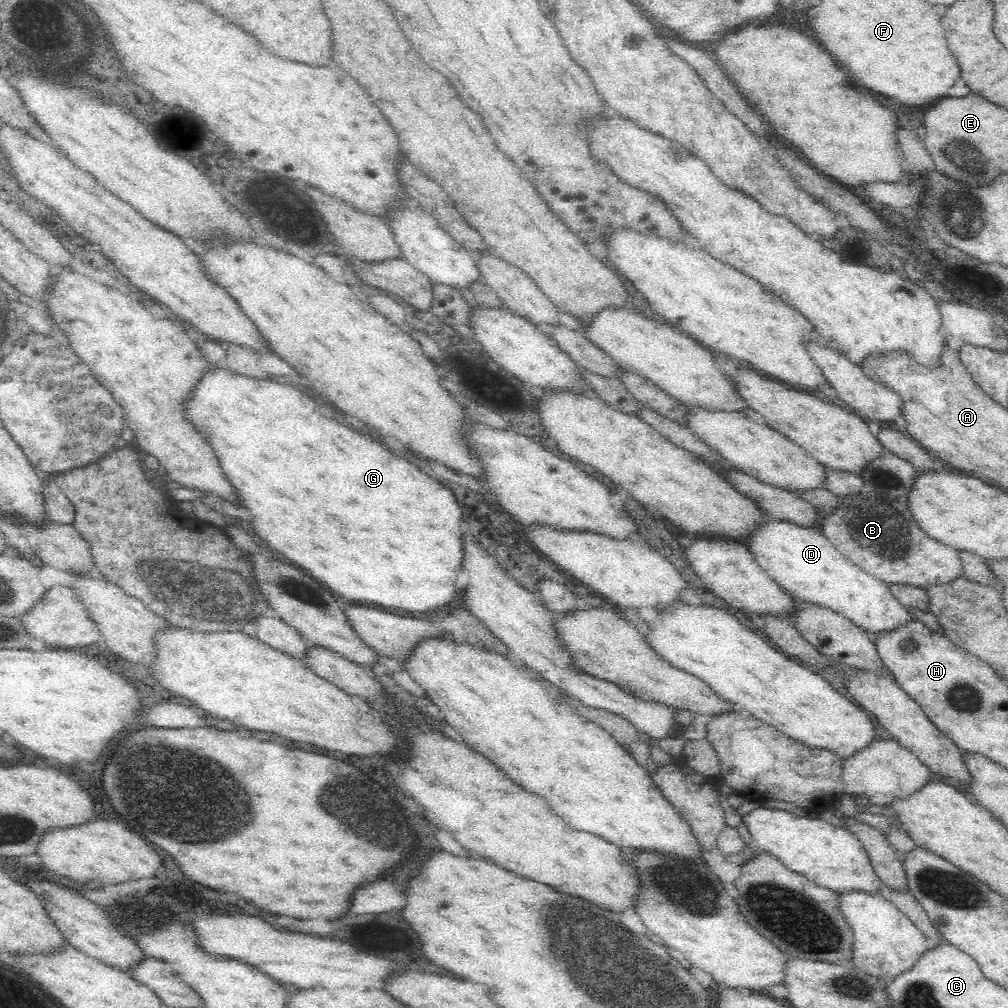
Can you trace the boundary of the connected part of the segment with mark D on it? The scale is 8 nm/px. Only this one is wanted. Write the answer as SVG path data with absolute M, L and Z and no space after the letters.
M769 522L755 537L749 549L760 566L800 604L832 610L873 637L906 626L914 615L890 590L889 585L874 578L846 558L818 529L807 529L788 522Z

